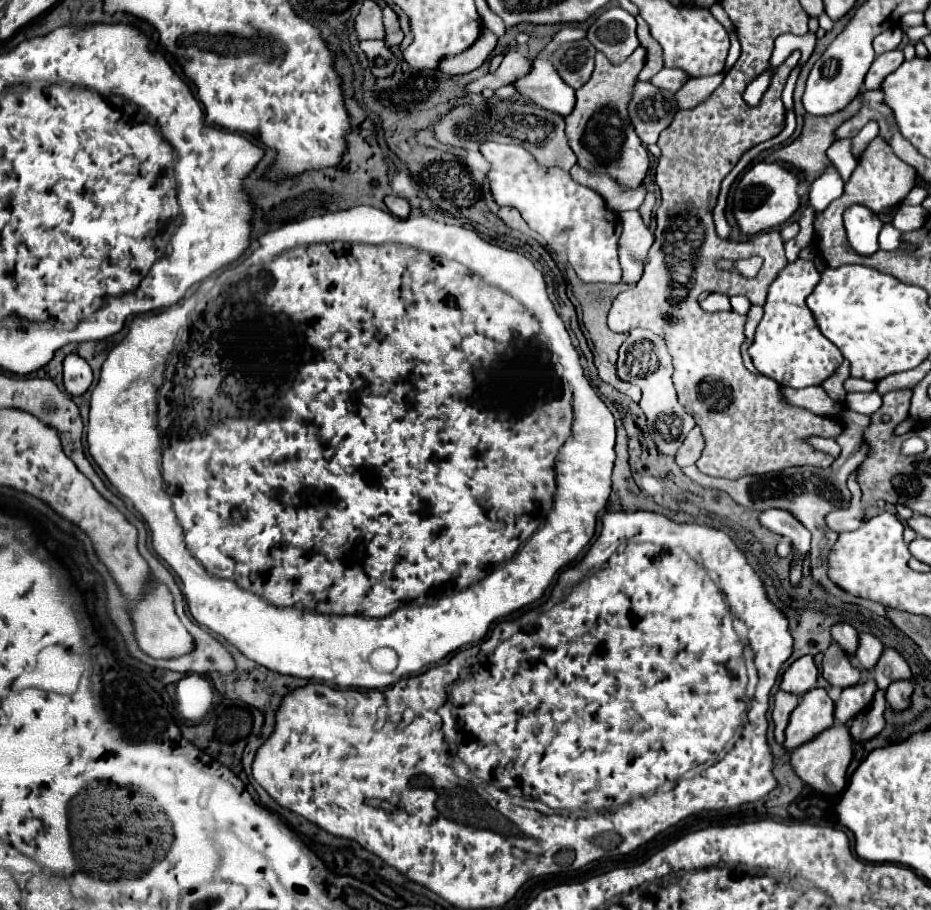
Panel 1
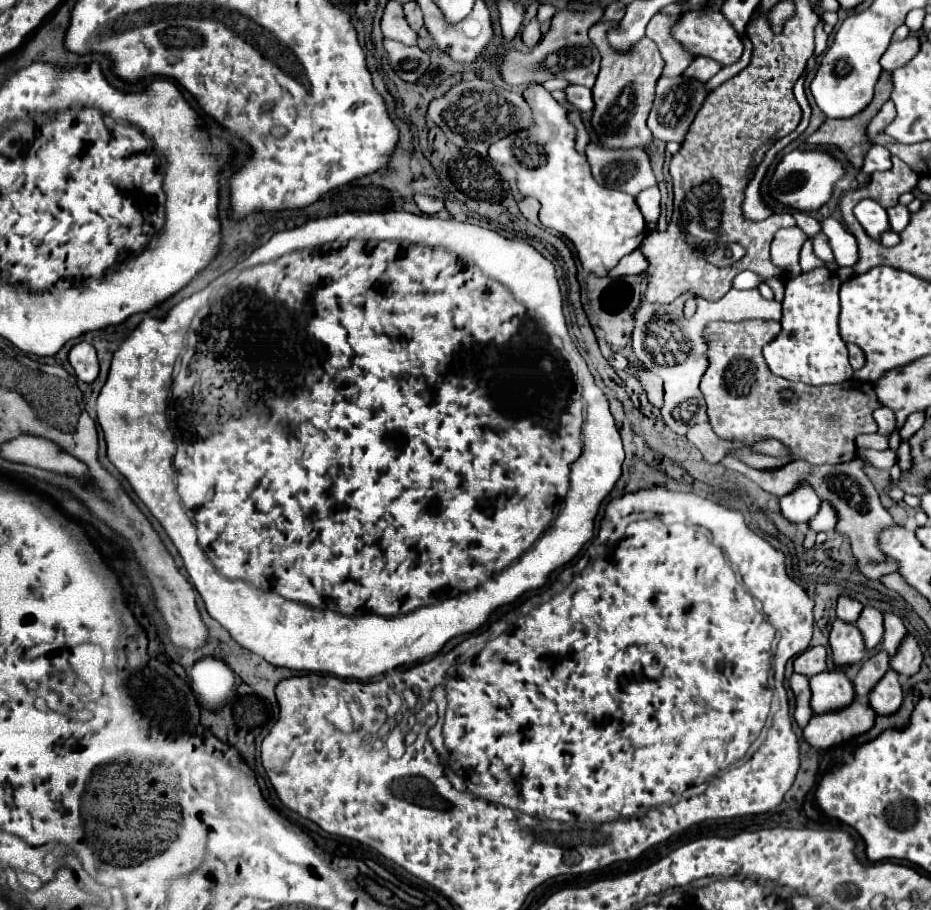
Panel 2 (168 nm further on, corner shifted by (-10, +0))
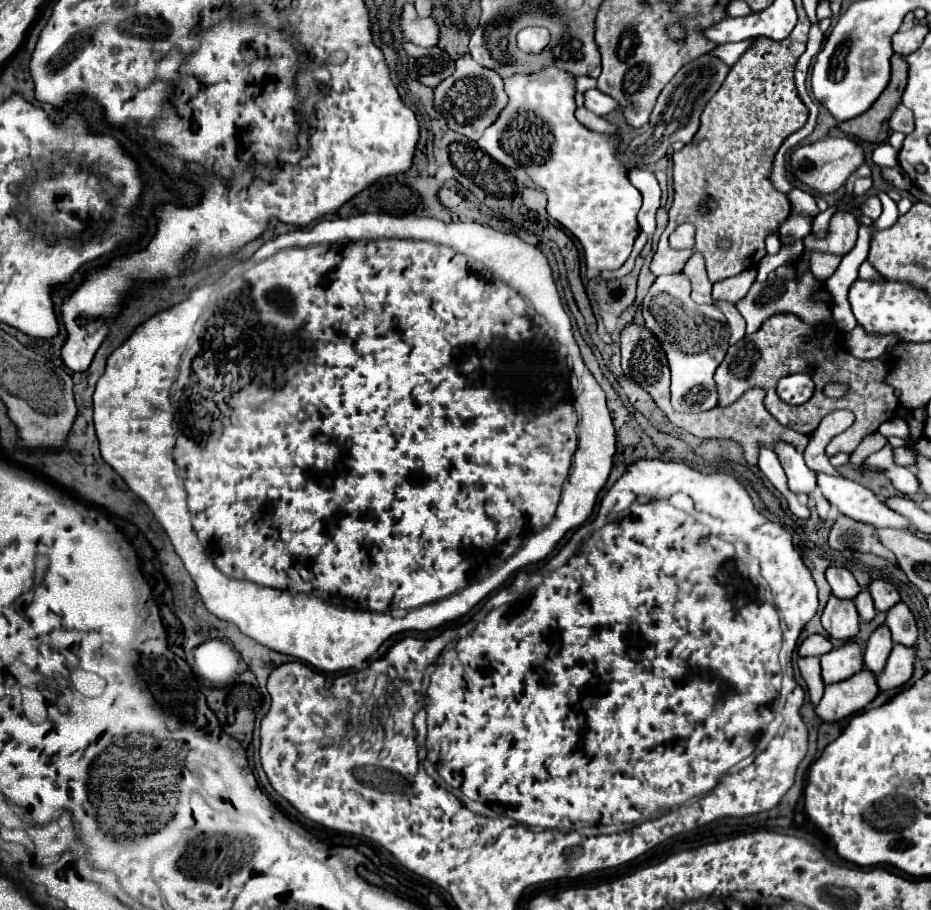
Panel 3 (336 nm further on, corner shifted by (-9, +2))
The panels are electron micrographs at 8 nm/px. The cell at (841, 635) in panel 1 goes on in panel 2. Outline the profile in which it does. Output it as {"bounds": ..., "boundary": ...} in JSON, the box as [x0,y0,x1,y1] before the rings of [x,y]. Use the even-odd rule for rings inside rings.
{"bounds":[836,595,862,623],"boundary":[[[840,595],[838,597],[838,609],[836,609],[836,613],[838,613],[840,619],[844,619],[848,623],[856,623],[860,611],[862,611],[862,603],[860,601],[850,599],[846,595]]]}

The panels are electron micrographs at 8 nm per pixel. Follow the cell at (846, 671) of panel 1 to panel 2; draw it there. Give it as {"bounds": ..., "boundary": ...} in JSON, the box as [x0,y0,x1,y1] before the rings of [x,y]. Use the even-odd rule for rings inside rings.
{"bounds":[830,619,864,665],"boundary":[[[836,619],[830,631],[830,647],[832,647],[832,659],[836,665],[848,665],[848,663],[852,665],[862,661],[864,641],[860,631],[854,627],[854,623]]]}

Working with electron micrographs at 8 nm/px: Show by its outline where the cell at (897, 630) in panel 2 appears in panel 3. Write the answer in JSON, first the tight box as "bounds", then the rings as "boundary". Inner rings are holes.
{"bounds":[869,579,901,613],"boundary":[[[883,579],[873,581],[869,585],[869,593],[871,593],[873,601],[875,601],[875,609],[881,611],[881,613],[887,613],[887,609],[891,609],[891,605],[897,605],[901,601],[897,589],[891,583],[883,581]]]}

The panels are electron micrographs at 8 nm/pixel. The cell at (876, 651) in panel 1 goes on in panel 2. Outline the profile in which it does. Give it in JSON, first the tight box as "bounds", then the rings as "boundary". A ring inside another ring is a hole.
{"bounds":[856,607,884,649],"boundary":[[[864,607],[858,621],[856,621],[856,627],[862,631],[862,637],[864,637],[864,643],[868,649],[874,649],[878,647],[882,635],[884,635],[884,627],[882,627],[882,613],[874,607]]]}

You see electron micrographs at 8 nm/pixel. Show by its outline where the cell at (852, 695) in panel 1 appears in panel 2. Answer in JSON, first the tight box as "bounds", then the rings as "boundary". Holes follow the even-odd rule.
{"bounds":[854,649,890,697],"boundary":[[[880,649],[880,651],[874,651],[870,655],[868,661],[864,661],[864,665],[860,667],[856,679],[854,679],[854,689],[856,689],[856,695],[858,697],[866,697],[872,687],[886,675],[886,671],[890,669],[890,655]]]}

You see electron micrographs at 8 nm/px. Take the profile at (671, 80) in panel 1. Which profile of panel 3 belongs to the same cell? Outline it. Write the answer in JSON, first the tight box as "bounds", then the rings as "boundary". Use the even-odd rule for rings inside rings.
{"bounds":[711,39,751,67],"boundary":[[[751,39],[747,41],[741,41],[741,43],[727,43],[727,45],[719,45],[711,51],[713,57],[719,57],[725,65],[733,67],[737,63],[737,59],[741,57],[741,53],[751,45]]]}

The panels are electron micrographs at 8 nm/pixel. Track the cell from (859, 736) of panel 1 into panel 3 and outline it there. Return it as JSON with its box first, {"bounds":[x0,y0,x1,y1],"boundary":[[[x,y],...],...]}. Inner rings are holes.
{"bounds":[877,645,915,691],"boundary":[[[895,645],[883,673],[877,677],[879,691],[893,691],[903,687],[911,679],[913,661],[915,661],[915,647]]]}

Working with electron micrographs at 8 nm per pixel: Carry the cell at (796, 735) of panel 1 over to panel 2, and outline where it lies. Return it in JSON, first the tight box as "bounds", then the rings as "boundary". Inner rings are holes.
{"bounds":[810,669,854,711],"boundary":[[[842,669],[822,671],[810,679],[812,709],[828,711],[828,707],[844,707],[854,697],[854,685]]]}

